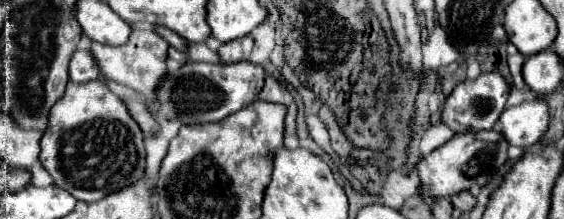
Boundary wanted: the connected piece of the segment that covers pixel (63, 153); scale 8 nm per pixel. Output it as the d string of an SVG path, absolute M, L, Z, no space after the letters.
M91 80L87 84L69 82L65 94L49 110L49 128L41 138L39 160L43 168L53 176L53 182L57 186L69 190L69 194L73 194L77 200L97 202L107 194L121 190L143 176L145 146L141 130L137 122L131 118L127 106L103 82L99 80Z

